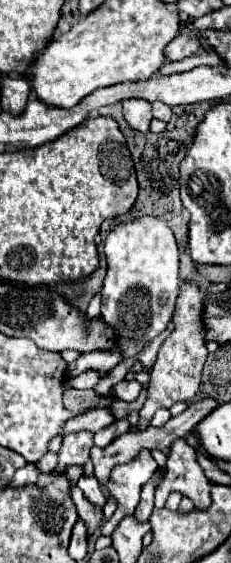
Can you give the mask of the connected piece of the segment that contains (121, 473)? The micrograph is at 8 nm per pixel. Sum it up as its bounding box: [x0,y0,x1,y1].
[100,451,156,535]

